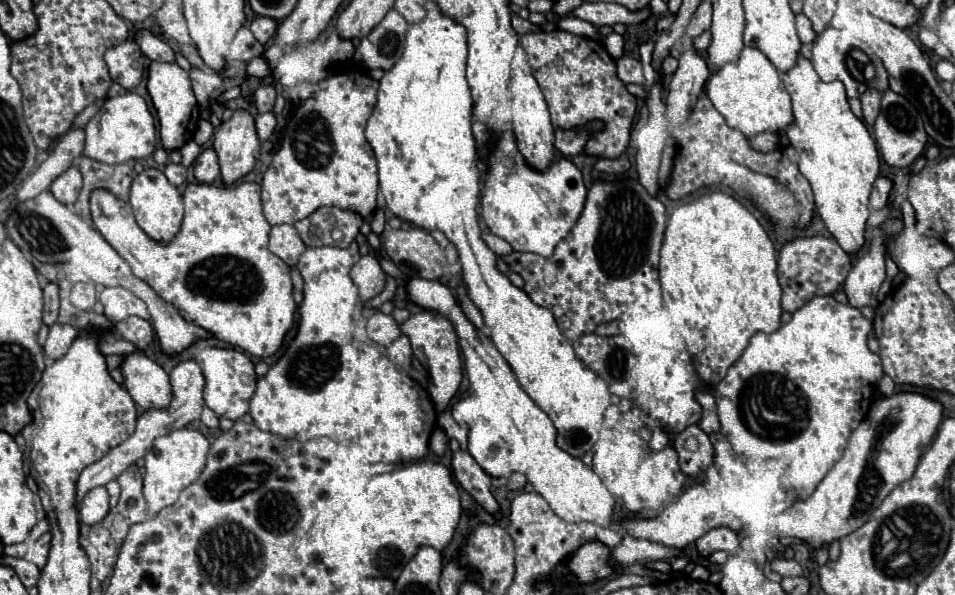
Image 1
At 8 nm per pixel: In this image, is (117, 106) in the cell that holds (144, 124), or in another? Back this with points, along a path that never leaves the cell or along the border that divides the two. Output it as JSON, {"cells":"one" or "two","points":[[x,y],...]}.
{"cells":"one","points":[[136,116],[125,116]]}

